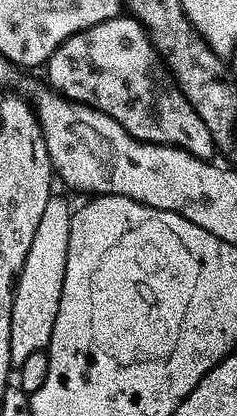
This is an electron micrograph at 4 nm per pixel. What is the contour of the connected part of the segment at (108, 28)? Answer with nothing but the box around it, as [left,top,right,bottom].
[47,18,214,162]

